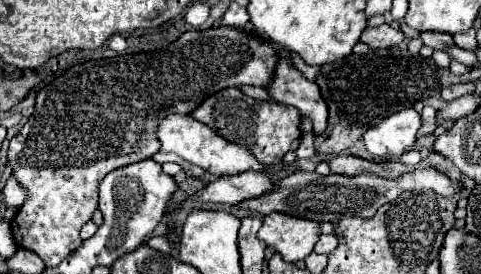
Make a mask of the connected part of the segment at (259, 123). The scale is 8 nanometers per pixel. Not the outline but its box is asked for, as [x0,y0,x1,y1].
[193,89,301,167]

